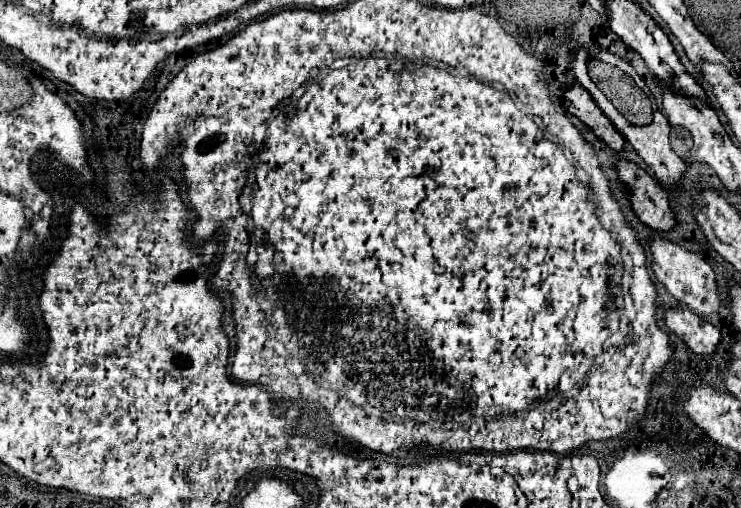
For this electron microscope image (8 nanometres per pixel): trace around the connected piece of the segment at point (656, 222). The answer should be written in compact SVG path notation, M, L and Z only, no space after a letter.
M618 160L618 178L630 186L632 208L636 216L656 232L670 232L676 226L676 216L670 208L662 186L634 162Z

